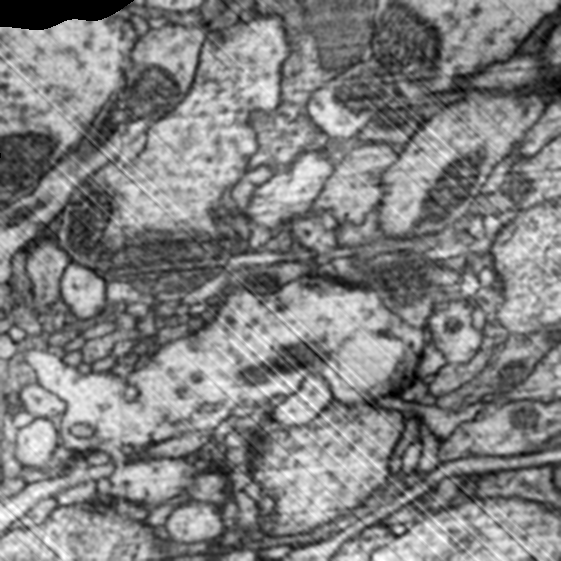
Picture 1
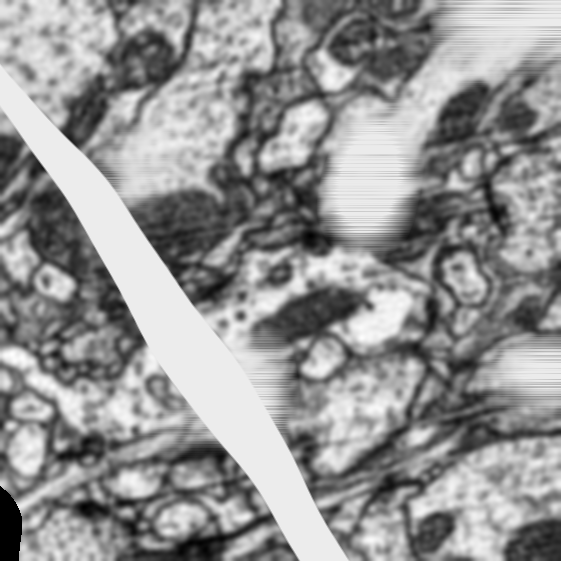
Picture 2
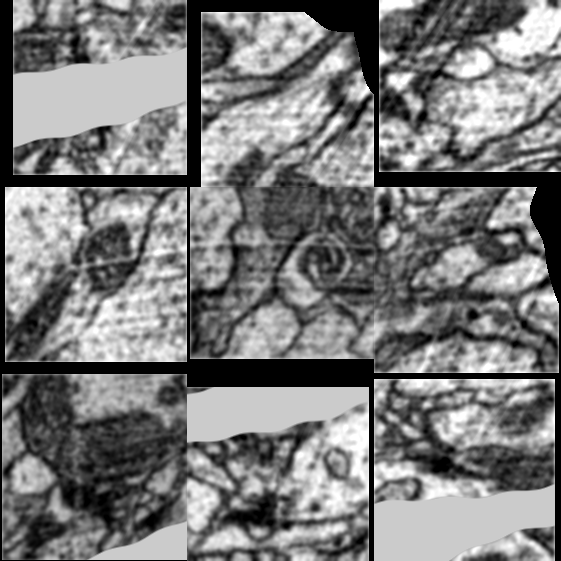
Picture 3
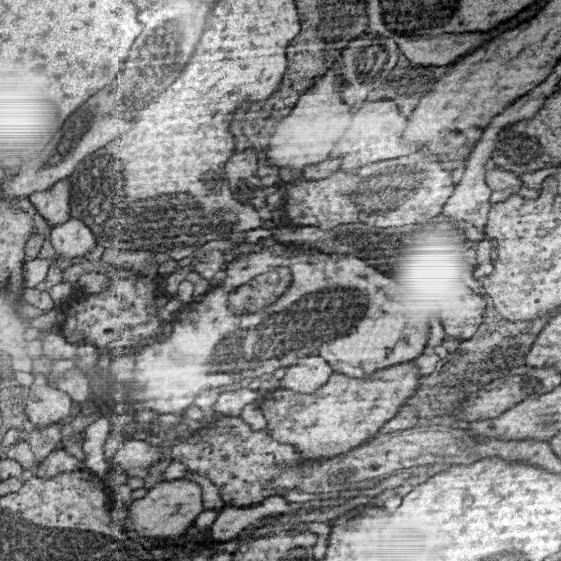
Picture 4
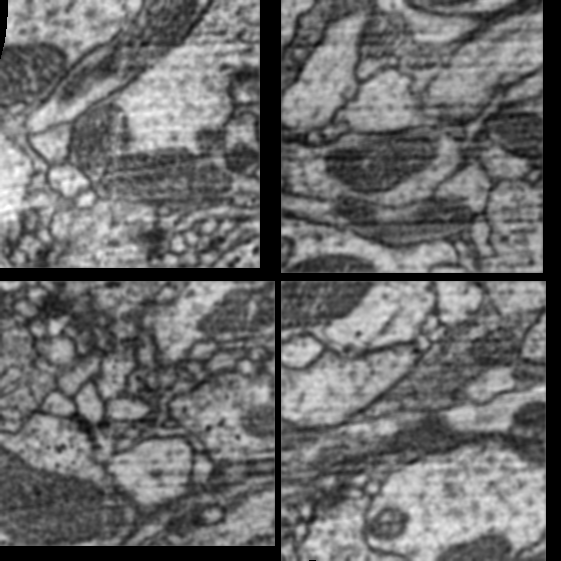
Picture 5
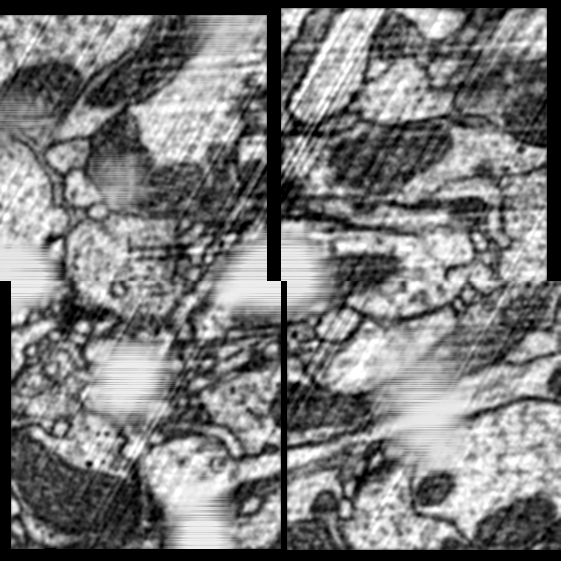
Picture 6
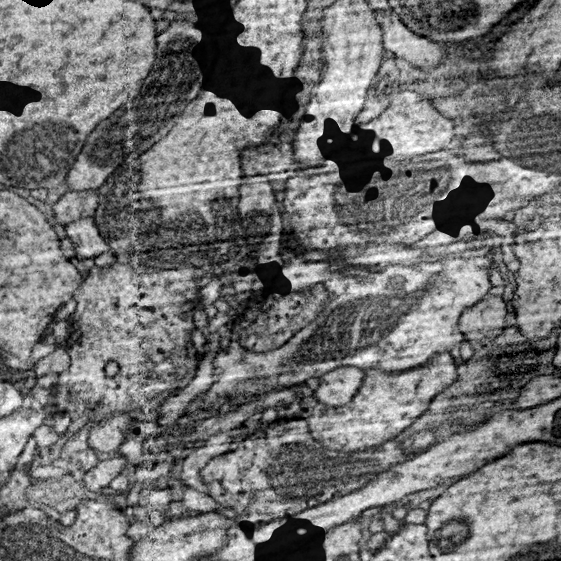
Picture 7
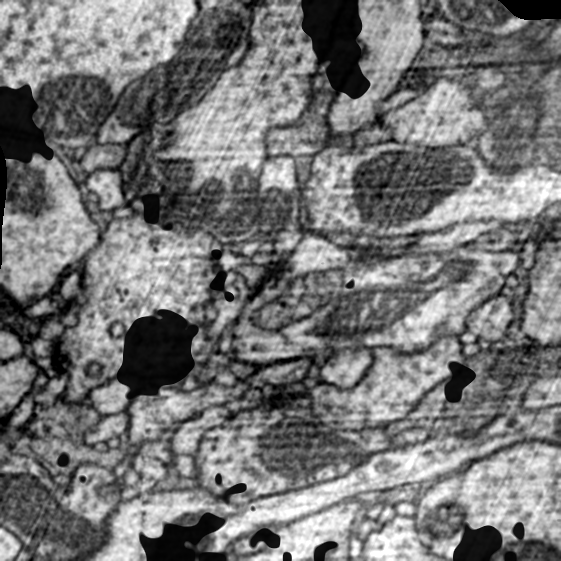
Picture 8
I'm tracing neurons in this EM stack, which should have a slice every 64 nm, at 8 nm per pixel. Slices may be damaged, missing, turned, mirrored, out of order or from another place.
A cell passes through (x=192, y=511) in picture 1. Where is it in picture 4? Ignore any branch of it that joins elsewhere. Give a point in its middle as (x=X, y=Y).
(x=168, y=510)

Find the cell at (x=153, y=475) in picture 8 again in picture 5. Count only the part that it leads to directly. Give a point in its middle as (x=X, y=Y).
(x=127, y=409)

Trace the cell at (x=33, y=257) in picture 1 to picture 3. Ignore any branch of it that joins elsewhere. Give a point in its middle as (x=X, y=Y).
(x=7, y=436)

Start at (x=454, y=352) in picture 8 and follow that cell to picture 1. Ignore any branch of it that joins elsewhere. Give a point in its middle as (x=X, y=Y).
(x=318, y=472)

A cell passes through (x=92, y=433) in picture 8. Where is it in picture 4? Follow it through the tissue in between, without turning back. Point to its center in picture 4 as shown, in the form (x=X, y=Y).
(x=59, y=461)

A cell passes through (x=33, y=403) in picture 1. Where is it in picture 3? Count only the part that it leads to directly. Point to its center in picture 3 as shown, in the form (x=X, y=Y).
(x=195, y=461)

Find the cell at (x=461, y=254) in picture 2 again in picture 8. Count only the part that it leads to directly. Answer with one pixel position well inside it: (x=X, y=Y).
(x=490, y=322)

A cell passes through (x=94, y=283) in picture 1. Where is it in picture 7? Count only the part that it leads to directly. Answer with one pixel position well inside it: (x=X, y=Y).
(x=84, y=232)

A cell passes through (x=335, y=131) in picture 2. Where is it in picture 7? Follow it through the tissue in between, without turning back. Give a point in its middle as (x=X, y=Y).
(x=411, y=127)

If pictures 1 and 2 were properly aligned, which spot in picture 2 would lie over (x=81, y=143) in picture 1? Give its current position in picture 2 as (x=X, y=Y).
(x=69, y=125)

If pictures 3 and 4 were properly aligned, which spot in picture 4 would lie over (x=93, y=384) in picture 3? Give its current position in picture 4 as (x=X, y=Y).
(x=138, y=166)

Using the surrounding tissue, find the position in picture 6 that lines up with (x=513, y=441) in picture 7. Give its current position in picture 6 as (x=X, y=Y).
(x=509, y=393)

